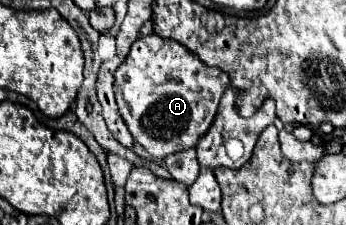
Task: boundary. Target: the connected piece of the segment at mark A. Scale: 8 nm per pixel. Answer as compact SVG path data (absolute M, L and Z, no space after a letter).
M155 33L139 37L115 71L119 113L133 139L153 159L165 159L181 149L197 147L197 141L213 123L225 89L229 89L229 77L221 69L205 65L177 41L165 41Z

